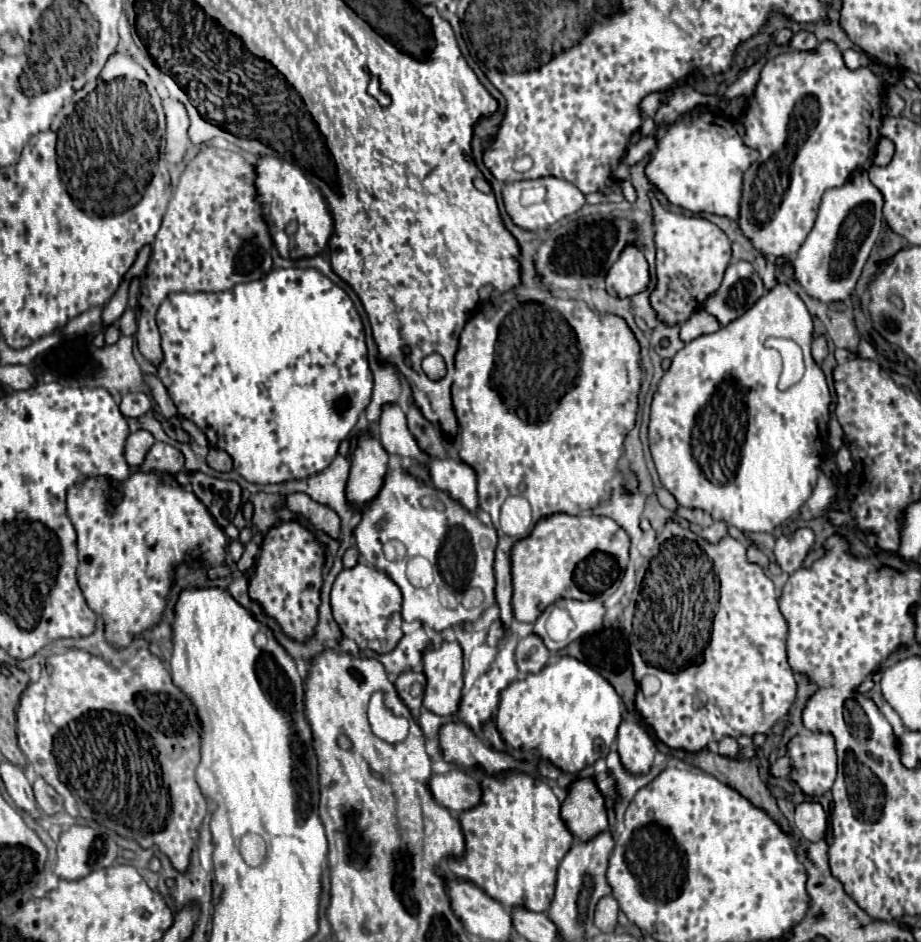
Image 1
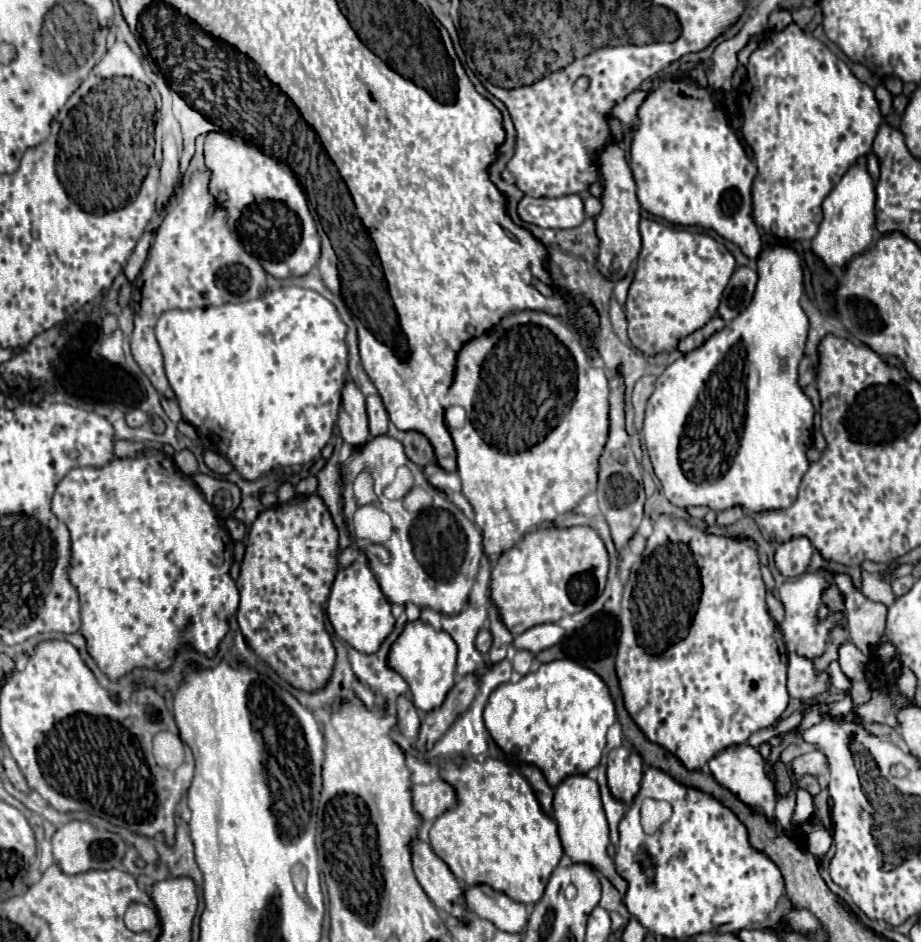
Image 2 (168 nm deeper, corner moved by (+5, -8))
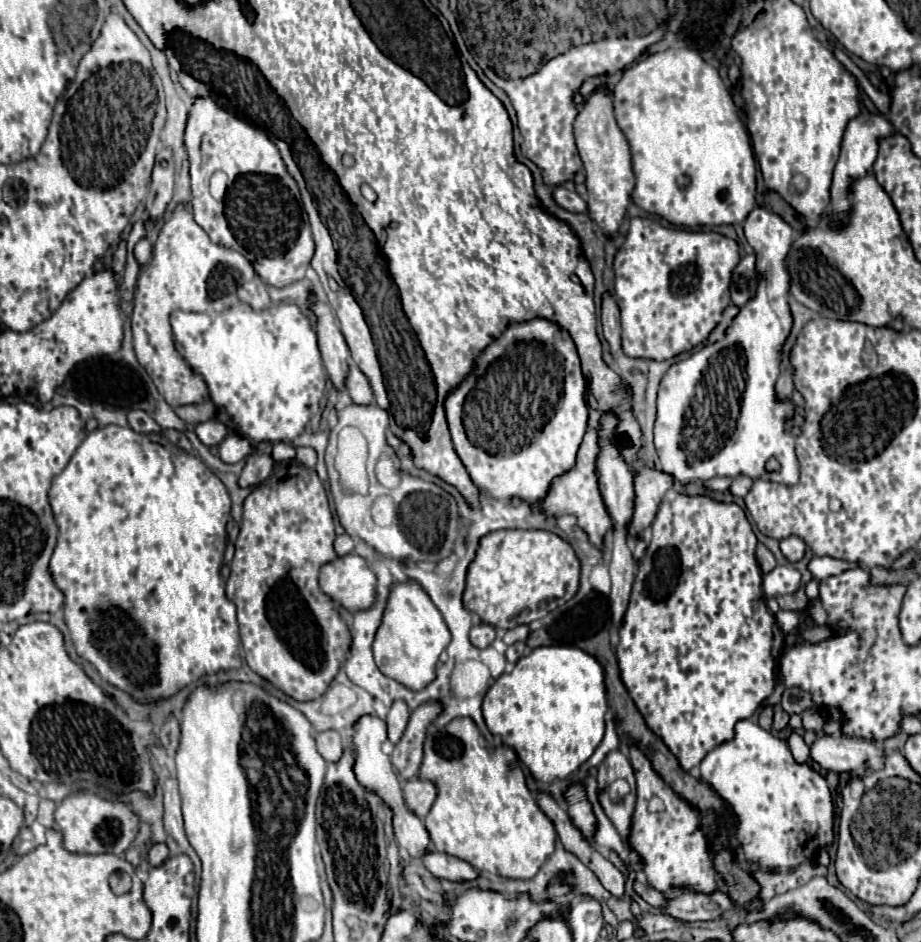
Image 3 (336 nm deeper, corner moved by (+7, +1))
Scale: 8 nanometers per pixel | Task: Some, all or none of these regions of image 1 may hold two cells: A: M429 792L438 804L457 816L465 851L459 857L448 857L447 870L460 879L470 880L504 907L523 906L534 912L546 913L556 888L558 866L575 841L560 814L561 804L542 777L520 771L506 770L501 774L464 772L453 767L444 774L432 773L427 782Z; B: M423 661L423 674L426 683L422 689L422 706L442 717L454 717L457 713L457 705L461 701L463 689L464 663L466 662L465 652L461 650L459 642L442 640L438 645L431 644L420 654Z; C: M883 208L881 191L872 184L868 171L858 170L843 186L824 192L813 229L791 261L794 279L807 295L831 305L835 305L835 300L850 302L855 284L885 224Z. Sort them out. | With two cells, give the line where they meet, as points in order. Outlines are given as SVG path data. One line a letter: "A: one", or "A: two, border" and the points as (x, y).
A: two, border (478, 774), (480, 799), (472, 808), (465, 809), (457, 816)
B: one
C: one

